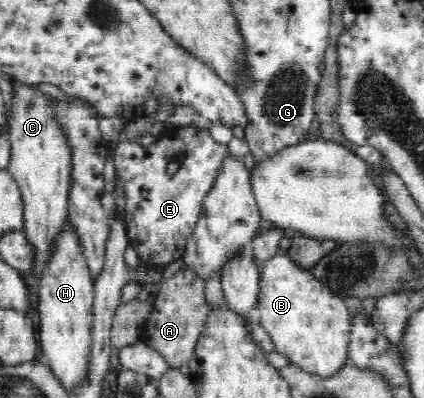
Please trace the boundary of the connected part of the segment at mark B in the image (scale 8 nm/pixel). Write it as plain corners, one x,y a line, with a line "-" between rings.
287,255
271,257
261,267
259,288
259,303
257,303
256,308
257,311
259,311
259,317
261,318
261,326
270,333
271,340
275,345
275,353
285,355
289,359
290,364
298,365
299,368
303,368
303,370
307,370
307,372
319,373
319,376
323,377
332,376
337,370
341,369
343,365
349,363
349,350
347,350
347,345
350,343
351,315
347,310
344,299
330,289
325,282
320,281
319,278
315,278
314,275
311,274
311,268
301,268
295,260
291,260
291,257

